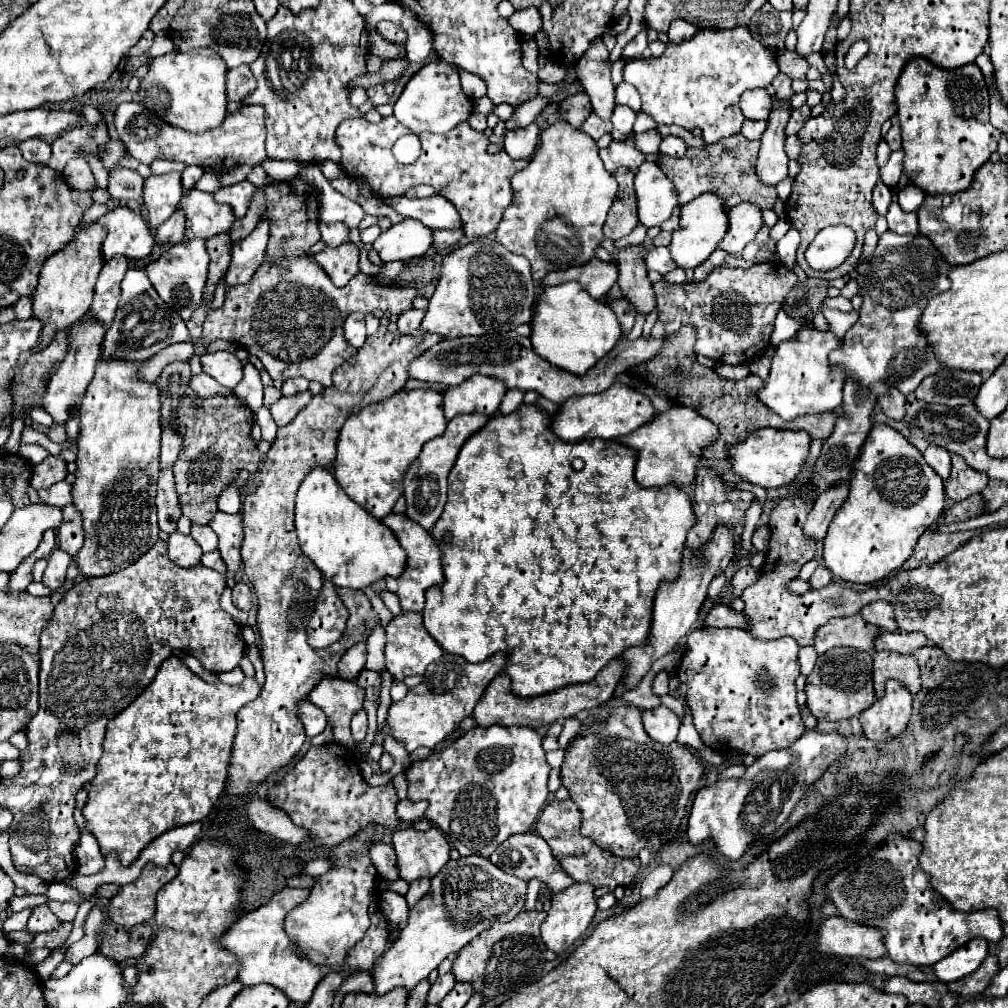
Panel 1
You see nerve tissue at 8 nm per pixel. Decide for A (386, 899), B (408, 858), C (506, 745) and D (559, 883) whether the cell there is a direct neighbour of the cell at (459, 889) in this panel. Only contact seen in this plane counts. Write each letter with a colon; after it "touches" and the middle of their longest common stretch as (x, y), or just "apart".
A: touches (407, 916)
B: touches (440, 869)
C: touches (475, 855)
D: touches (506, 872)

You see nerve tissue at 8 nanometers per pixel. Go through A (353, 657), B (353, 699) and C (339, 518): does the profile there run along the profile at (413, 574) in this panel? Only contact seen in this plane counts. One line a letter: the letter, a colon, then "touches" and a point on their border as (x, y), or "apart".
A: apart
B: apart
C: touches (399, 545)

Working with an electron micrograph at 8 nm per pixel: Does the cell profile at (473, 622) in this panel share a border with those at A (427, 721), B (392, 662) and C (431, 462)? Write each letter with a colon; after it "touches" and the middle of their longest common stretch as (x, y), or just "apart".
A: touches (483, 660)
B: touches (431, 635)
C: touches (451, 469)

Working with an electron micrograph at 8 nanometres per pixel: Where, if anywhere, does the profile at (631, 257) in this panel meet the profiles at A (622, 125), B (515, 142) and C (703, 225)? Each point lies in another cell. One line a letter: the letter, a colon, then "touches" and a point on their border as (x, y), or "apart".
A: apart
B: apart
C: apart

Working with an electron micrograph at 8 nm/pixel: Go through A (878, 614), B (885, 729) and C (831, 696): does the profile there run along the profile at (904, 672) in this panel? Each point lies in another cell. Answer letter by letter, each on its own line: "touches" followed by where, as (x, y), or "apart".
A: apart
B: touches (900, 684)
C: touches (872, 677)

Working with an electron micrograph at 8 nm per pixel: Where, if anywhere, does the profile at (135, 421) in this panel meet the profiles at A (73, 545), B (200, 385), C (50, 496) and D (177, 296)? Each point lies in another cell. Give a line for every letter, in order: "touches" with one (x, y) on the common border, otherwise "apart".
A: touches (82, 528)
B: apart
C: touches (71, 494)
D: apart

